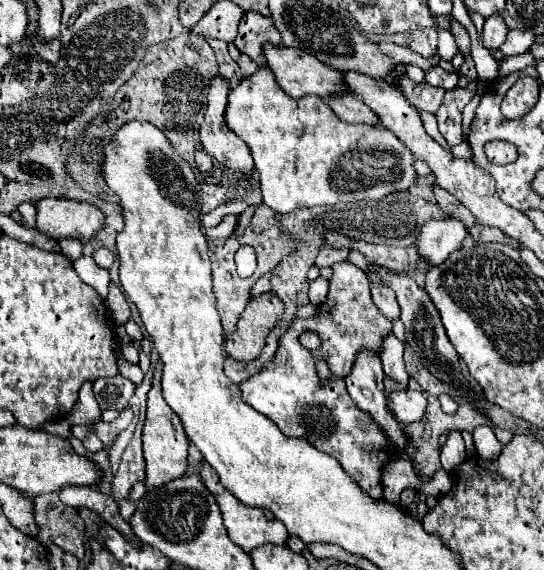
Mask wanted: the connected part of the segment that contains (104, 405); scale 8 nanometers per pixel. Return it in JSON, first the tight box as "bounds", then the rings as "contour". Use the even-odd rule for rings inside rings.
{"bounds":[94,374,136,410],"contour":[[[122,374],[112,376],[112,378],[98,378],[94,382],[94,396],[96,396],[96,402],[102,410],[126,408],[134,390],[136,390],[134,382],[130,382]]]}

